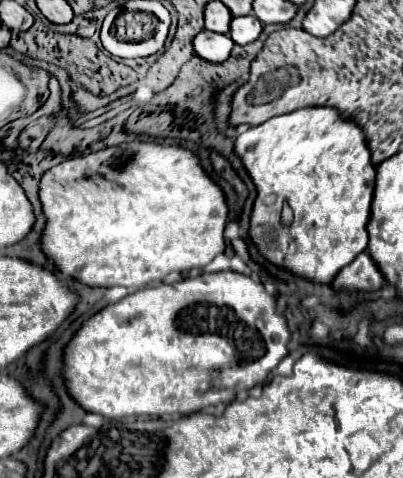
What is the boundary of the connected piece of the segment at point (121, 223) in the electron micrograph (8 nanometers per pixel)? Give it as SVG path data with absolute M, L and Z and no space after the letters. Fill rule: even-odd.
M123 142L115 148L105 148L95 154L87 156L75 156L69 160L63 160L59 166L53 166L47 170L39 182L39 200L45 214L45 228L41 232L41 250L55 264L61 278L75 278L81 284L93 286L93 288L111 288L111 286L125 286L125 288L143 288L149 282L159 282L169 272L187 272L191 268L201 268L209 264L217 254L225 250L223 242L223 230L227 224L227 204L221 188L213 182L213 178L201 168L199 156L187 148L181 146L163 146L157 142Z

